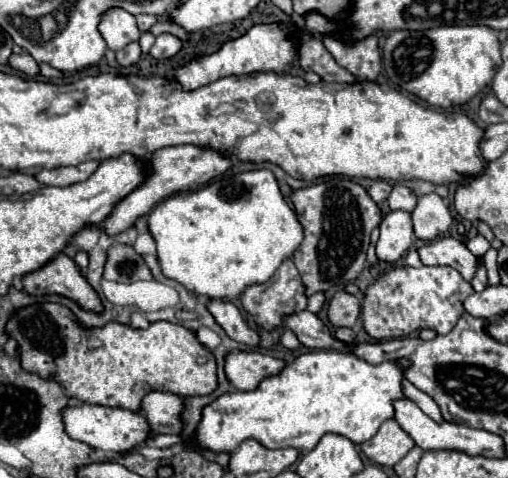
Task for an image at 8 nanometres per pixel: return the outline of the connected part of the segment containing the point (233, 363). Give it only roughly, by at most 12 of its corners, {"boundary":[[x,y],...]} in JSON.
{"boundary":[[228,353],[226,377],[240,389],[258,389],[286,363],[262,353]]}

